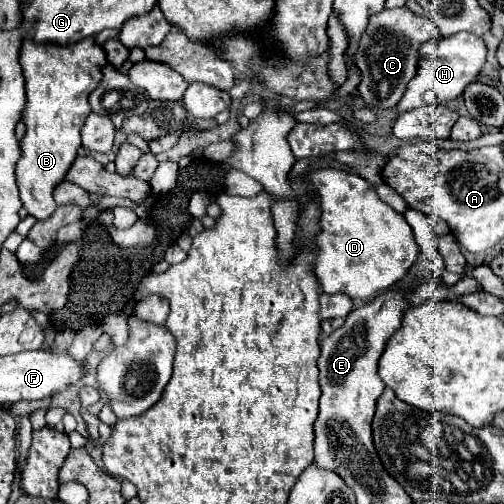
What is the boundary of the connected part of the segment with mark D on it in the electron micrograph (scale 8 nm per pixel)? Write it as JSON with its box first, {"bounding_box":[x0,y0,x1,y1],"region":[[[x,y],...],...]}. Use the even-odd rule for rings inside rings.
{"bounding_box":[309,169,419,299],"region":[[[321,169],[309,175],[309,183],[313,185],[313,193],[321,199],[321,233],[317,235],[317,261],[315,273],[319,277],[321,289],[325,293],[345,293],[353,299],[373,299],[377,293],[393,287],[401,281],[411,265],[417,261],[419,247],[415,243],[413,231],[403,215],[391,211],[377,195],[375,189],[359,175],[345,173],[339,169]]]}

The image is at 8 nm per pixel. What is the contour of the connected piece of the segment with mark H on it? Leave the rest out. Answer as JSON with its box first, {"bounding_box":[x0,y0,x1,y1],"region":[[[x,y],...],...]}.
{"bounding_box":[397,31,487,113],"region":[[[459,31],[455,35],[437,37],[437,39],[423,43],[423,47],[419,47],[419,55],[421,55],[421,59],[417,63],[417,75],[409,81],[409,87],[397,105],[399,113],[411,111],[411,109],[417,109],[423,105],[435,105],[435,103],[443,105],[447,101],[461,97],[465,87],[469,83],[473,83],[477,79],[479,71],[483,69],[483,63],[487,57],[487,47],[481,37],[467,33],[467,31]]]}

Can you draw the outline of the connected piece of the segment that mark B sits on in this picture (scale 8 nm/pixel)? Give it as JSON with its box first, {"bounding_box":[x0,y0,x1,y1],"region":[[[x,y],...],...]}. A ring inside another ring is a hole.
{"bounding_box":[15,37,107,221],"region":[[[29,37],[23,41],[19,61],[27,89],[27,107],[23,113],[27,133],[21,139],[23,157],[17,163],[15,175],[25,209],[35,219],[45,221],[55,211],[53,189],[65,179],[81,147],[81,127],[91,113],[87,97],[99,85],[99,71],[107,65],[107,57],[93,37],[71,45],[33,43]]]}

